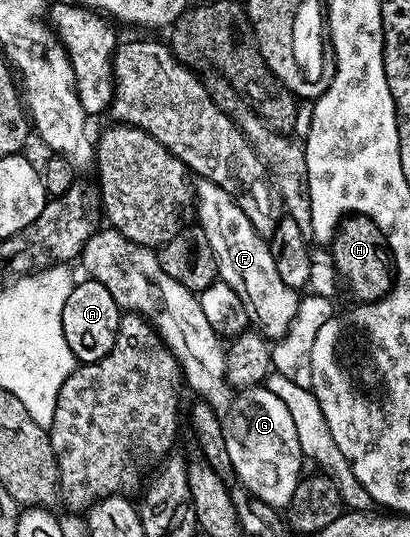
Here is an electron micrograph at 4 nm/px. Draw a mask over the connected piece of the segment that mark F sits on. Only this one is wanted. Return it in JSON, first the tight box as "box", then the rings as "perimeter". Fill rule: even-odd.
{"box":[195,180,299,339],"perimeter":[[[198,180],[195,185],[195,221],[200,225],[211,251],[215,251],[217,275],[227,282],[245,301],[250,322],[259,324],[260,332],[277,339],[288,328],[296,313],[299,300],[298,290],[287,287],[279,279],[275,259],[269,250],[266,238],[260,237],[247,215],[237,206],[231,195],[210,181]],[[197,213],[197,217],[196,217]]]}

